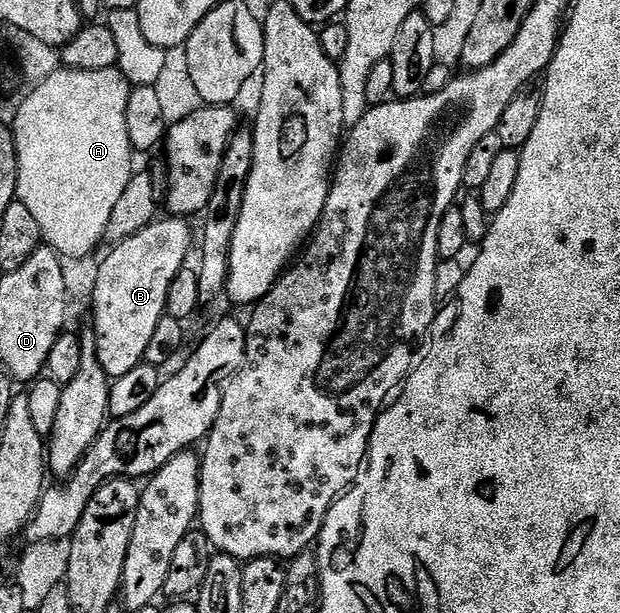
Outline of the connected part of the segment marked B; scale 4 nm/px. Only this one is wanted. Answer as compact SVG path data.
M163 216L158 220L148 224L145 228L141 228L141 232L137 232L133 236L129 236L124 242L114 243L110 247L111 251L107 254L107 259L99 266L99 271L95 274L95 295L91 298L91 306L95 309L95 327L93 333L95 335L95 343L97 344L97 360L101 360L101 368L105 368L108 378L114 380L125 376L125 372L133 372L133 368L137 368L145 356L145 348L149 348L149 339L153 337L153 331L157 329L157 320L161 320L163 315L167 313L167 296L169 294L169 284L177 276L177 272L184 269L187 253L192 253L193 238L191 242L191 230L186 221L182 218L174 216Z

